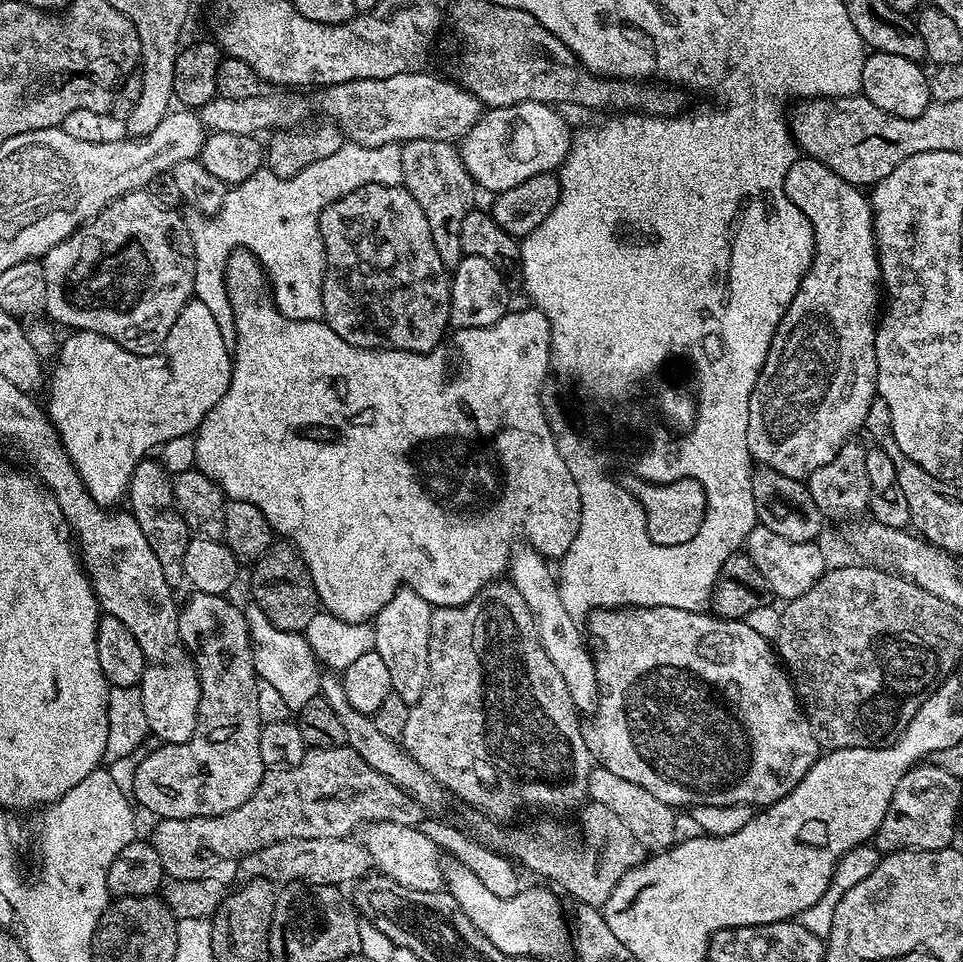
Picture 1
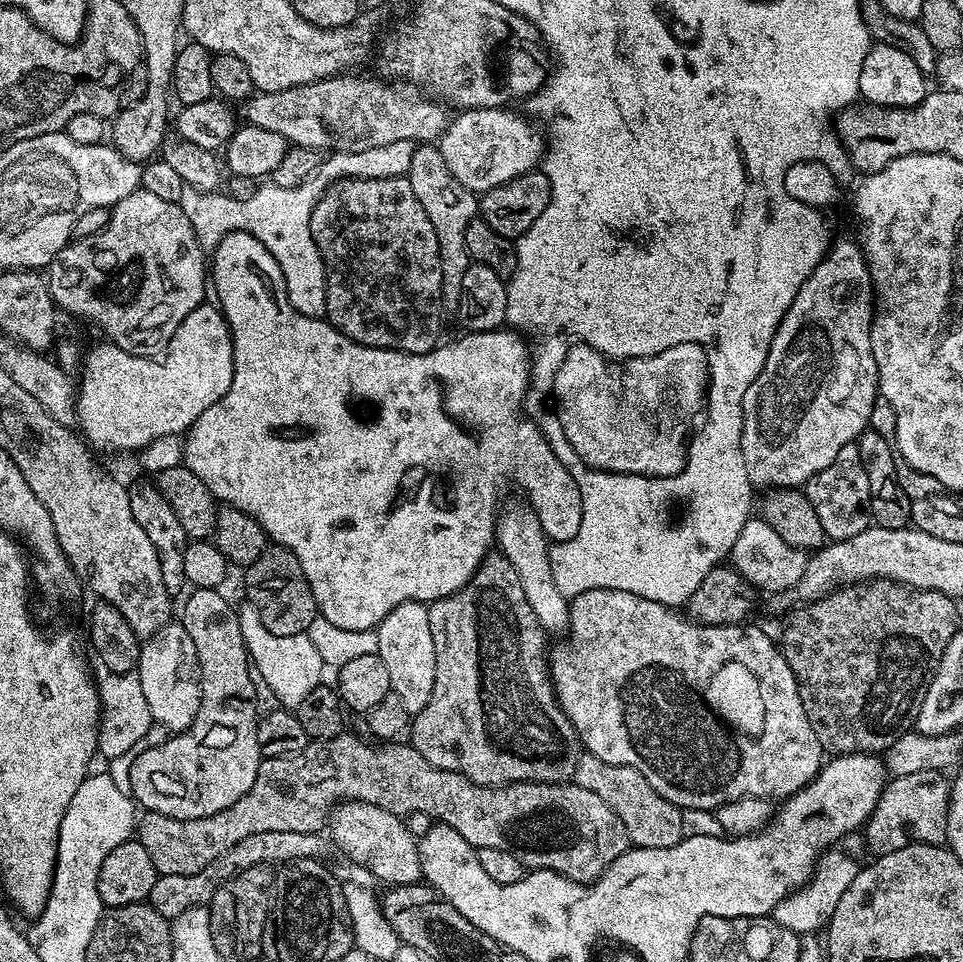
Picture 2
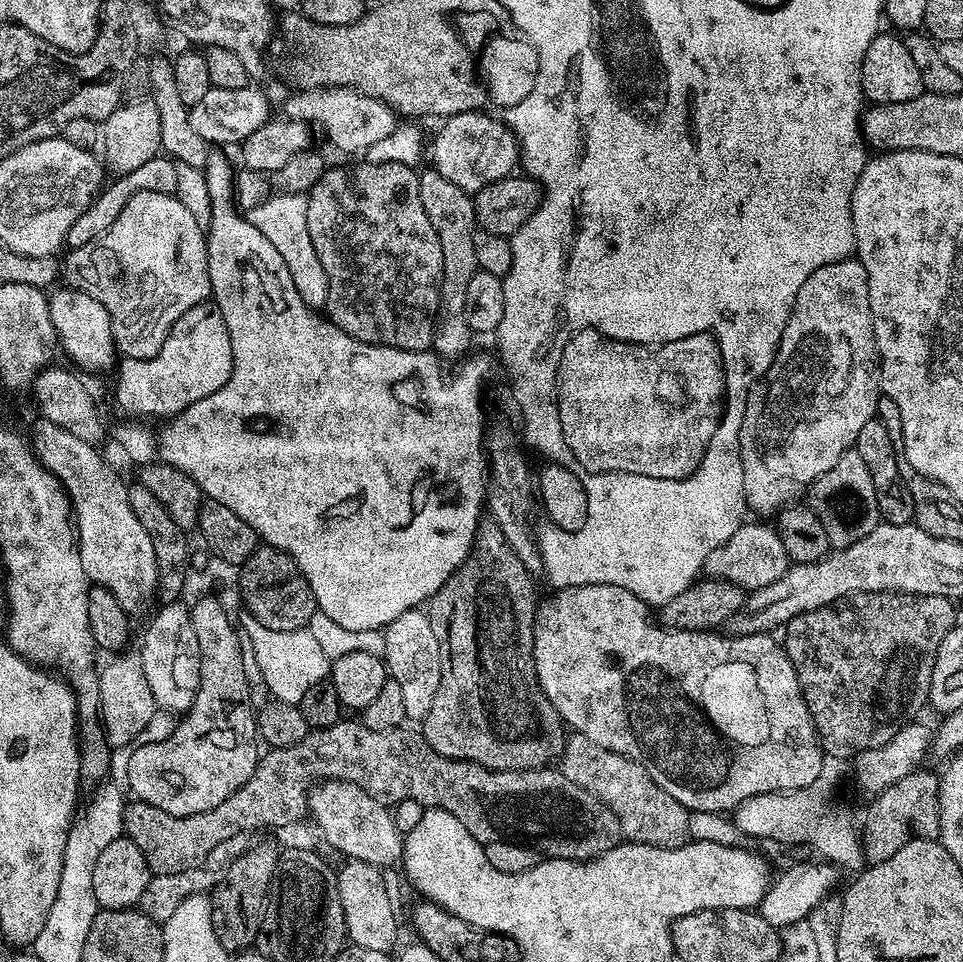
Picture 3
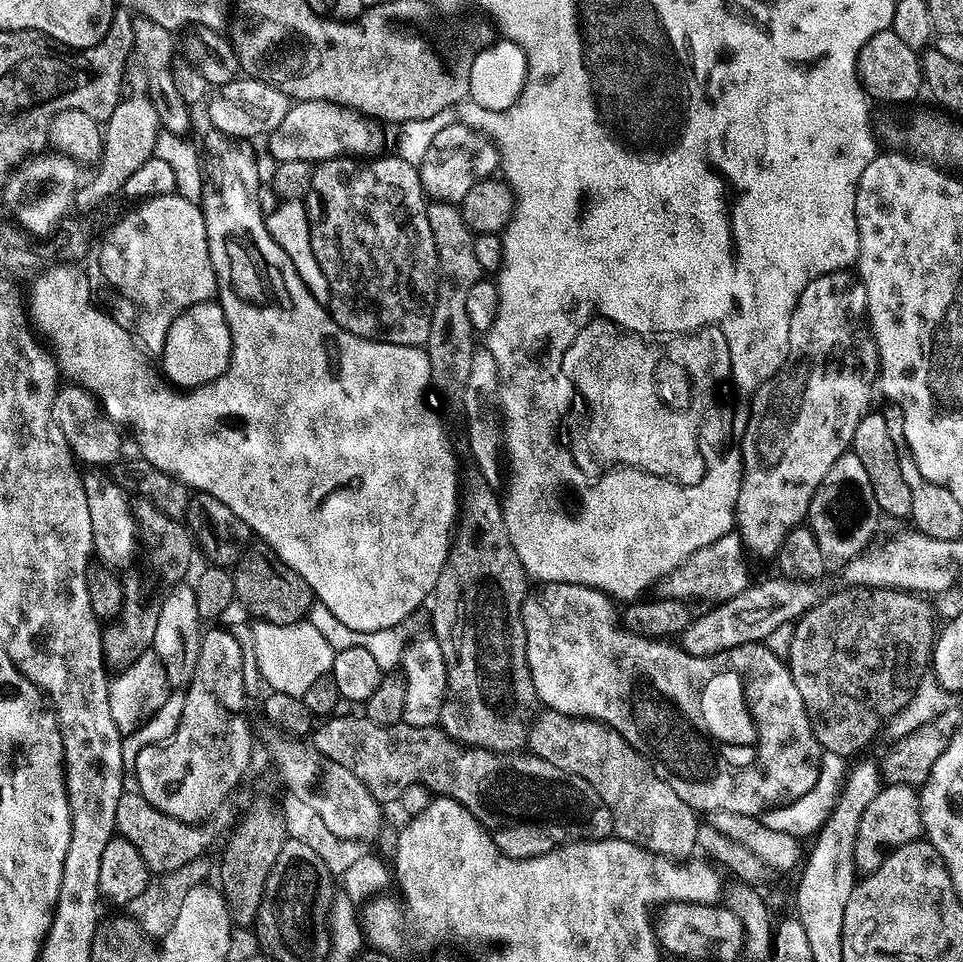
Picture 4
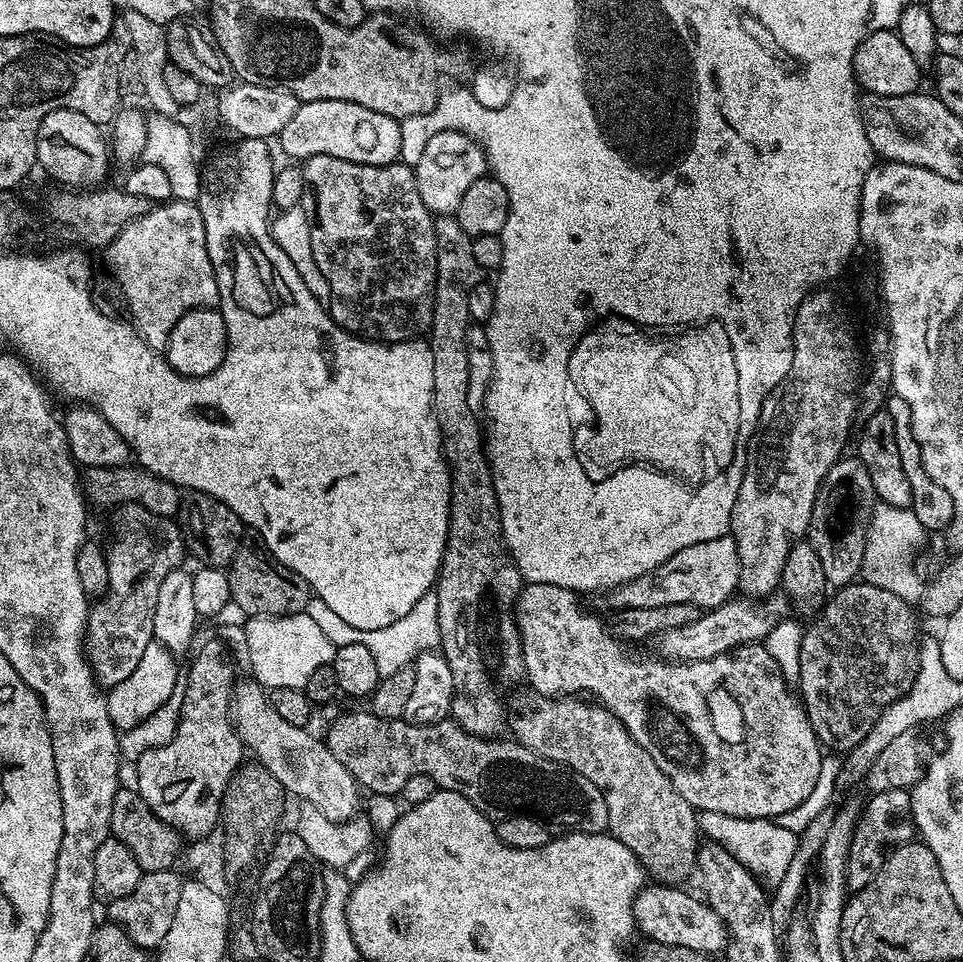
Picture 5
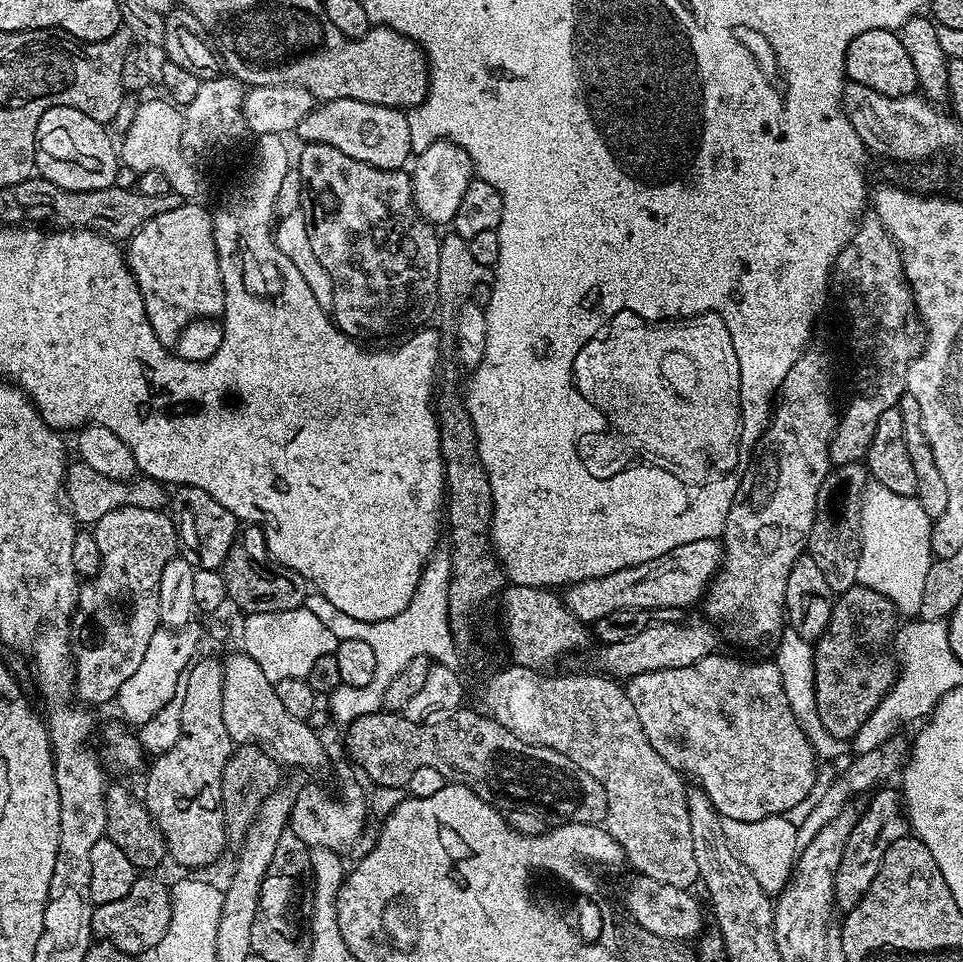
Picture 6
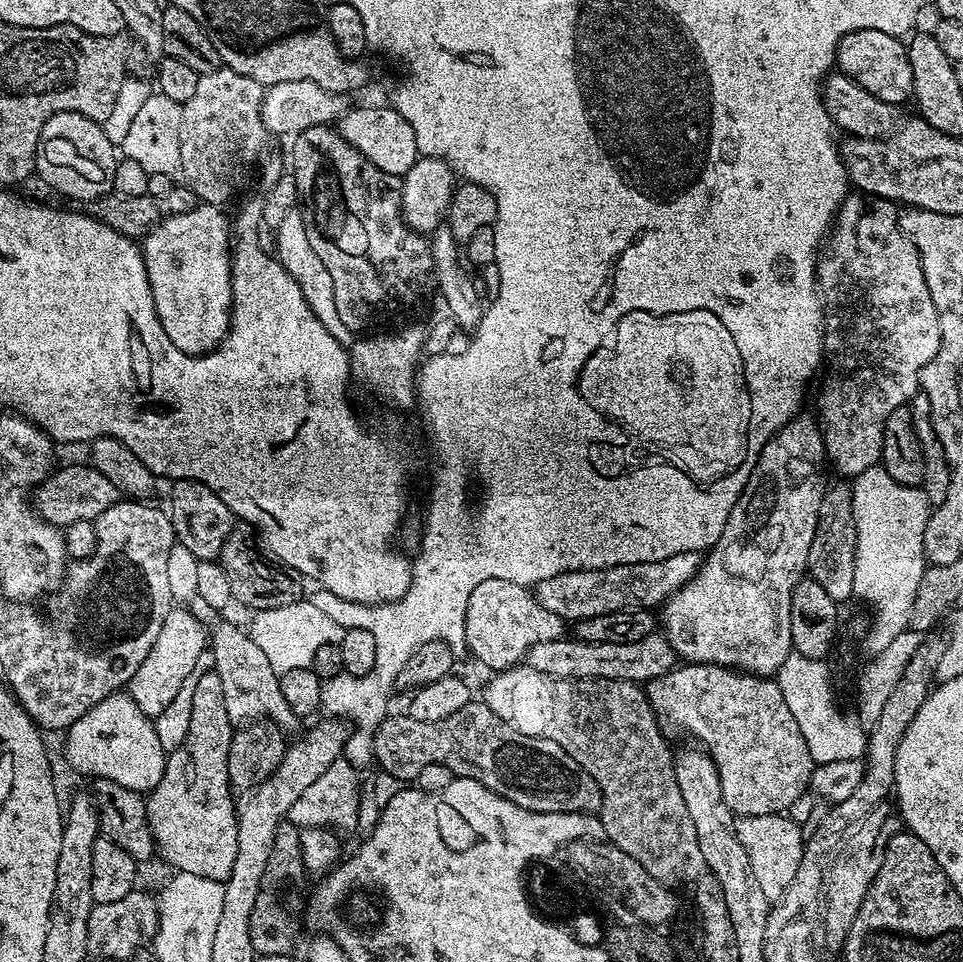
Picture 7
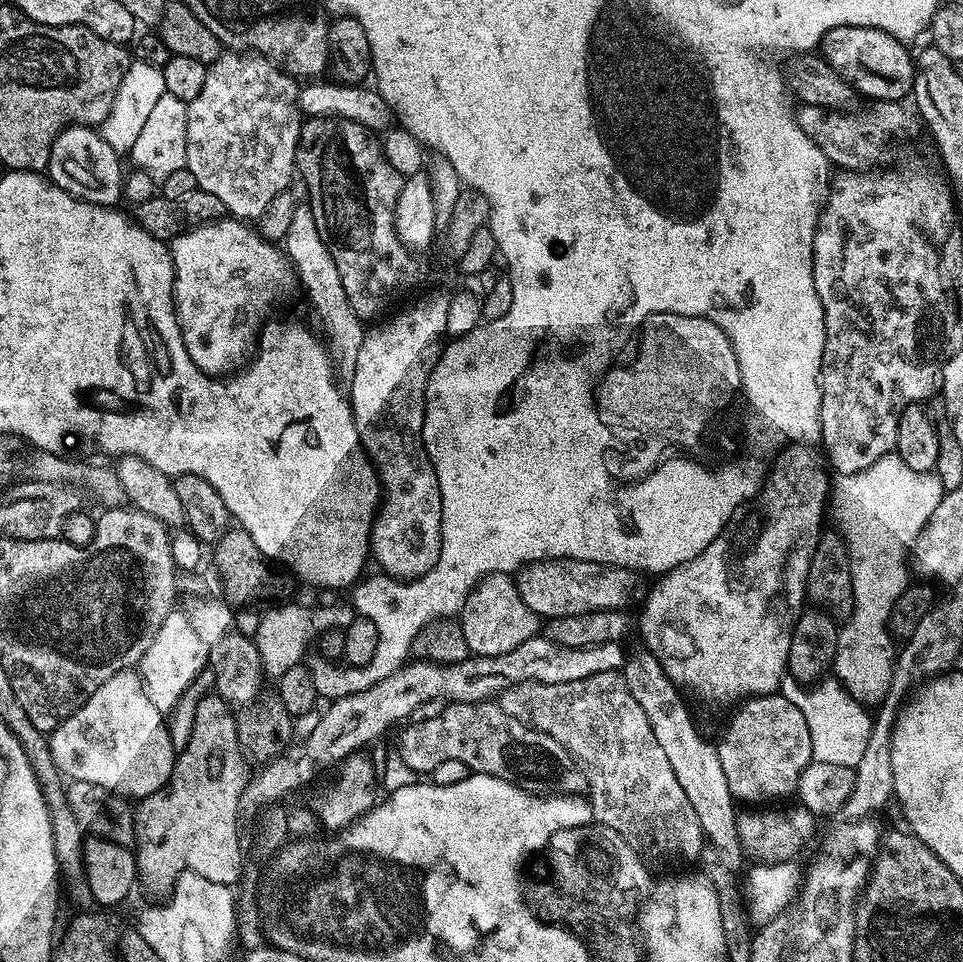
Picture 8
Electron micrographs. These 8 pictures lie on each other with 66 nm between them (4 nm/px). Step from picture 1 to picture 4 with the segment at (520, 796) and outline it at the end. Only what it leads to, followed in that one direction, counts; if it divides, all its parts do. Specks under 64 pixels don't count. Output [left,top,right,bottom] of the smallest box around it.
[430,470,537,752]

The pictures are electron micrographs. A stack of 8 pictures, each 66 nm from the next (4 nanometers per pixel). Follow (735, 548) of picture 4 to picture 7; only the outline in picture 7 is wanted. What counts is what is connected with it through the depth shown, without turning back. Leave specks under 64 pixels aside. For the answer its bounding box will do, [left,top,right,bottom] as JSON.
[534,552,701,622]

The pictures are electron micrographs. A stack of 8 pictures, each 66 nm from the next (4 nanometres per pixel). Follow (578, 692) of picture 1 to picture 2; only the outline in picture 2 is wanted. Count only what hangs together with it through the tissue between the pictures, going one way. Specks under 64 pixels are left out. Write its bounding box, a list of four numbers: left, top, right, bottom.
[496,502,569,633]

